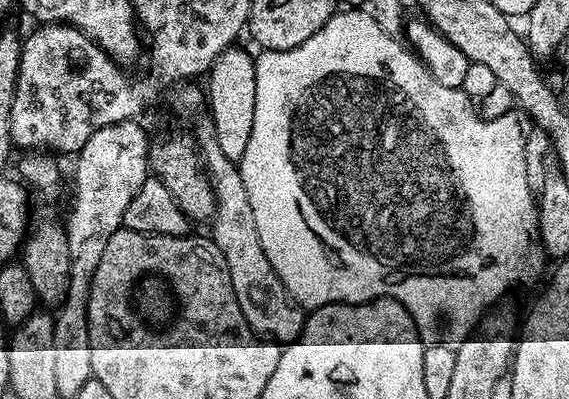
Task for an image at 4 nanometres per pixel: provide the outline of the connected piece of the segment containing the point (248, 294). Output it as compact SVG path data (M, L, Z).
M204 115L200 126L194 129L194 136L216 196L216 215L210 222L210 228L212 228L210 240L216 244L218 251L222 251L222 259L226 259L226 267L230 271L230 283L234 283L234 295L238 299L238 307L242 307L242 315L253 333L269 341L291 343L303 331L306 313L289 297L286 287L282 283L282 279L278 279L270 259L266 259L266 251L262 251L262 239L258 239L258 227L254 224L254 207L250 207L250 195L246 195L246 183L242 183L237 162L226 159L226 155L222 155L222 151L219 150L211 116Z

